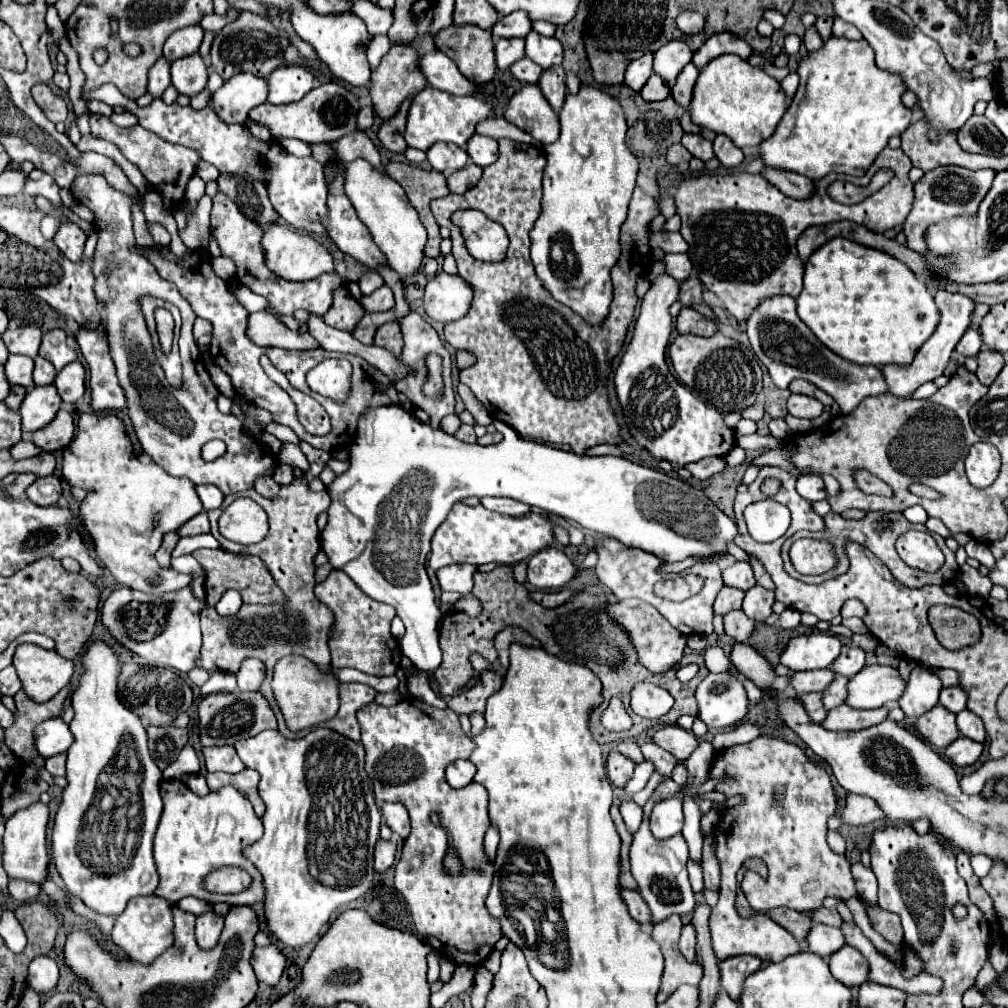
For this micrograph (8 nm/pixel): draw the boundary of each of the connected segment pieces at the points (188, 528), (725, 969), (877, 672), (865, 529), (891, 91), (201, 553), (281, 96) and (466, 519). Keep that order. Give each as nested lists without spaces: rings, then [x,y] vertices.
[[[200,512],[194,518],[190,518],[184,526],[178,528],[178,536],[196,536],[196,534],[204,534],[210,530],[210,522],[208,522],[208,514]]]
[[[734,956],[722,960],[720,966],[720,976],[722,976],[722,988],[728,992],[730,998],[738,1000],[738,992],[742,990],[742,978],[746,974],[752,974],[758,970],[762,960],[758,956]]]
[[[872,664],[848,680],[848,696],[844,702],[858,710],[870,710],[896,702],[902,692],[904,680],[896,668]]]
[[[828,512],[828,514],[824,516],[824,522],[826,522],[826,534],[815,532],[811,533],[808,538],[830,542],[834,547],[834,551],[838,559],[836,566],[819,576],[802,576],[802,574],[798,574],[794,569],[794,566],[792,566],[790,558],[788,558],[788,549],[796,539],[805,538],[807,536],[799,536],[799,532],[797,532],[792,538],[784,542],[781,549],[782,558],[784,558],[784,570],[788,572],[792,578],[802,580],[802,582],[808,584],[819,584],[844,574],[849,568],[849,560],[845,554],[844,547],[848,540],[854,540],[854,542],[862,544],[864,548],[872,550],[872,554],[874,554],[874,556],[878,556],[878,558],[888,566],[888,570],[892,572],[892,576],[894,576],[900,584],[908,586],[908,588],[922,588],[922,586],[926,586],[926,584],[940,584],[940,586],[944,586],[944,584],[948,584],[948,582],[952,582],[952,580],[956,578],[956,572],[958,572],[956,556],[954,556],[954,552],[946,546],[944,538],[942,538],[942,536],[938,536],[938,534],[934,534],[934,538],[936,538],[936,542],[938,542],[940,550],[942,550],[942,552],[944,552],[944,556],[946,556],[946,562],[944,562],[944,566],[942,566],[938,572],[922,572],[922,570],[914,570],[914,568],[910,568],[908,564],[904,564],[904,562],[902,562],[902,558],[898,556],[896,546],[894,546],[894,544],[896,544],[896,540],[898,540],[898,536],[900,536],[900,534],[904,534],[904,532],[908,532],[908,530],[926,530],[926,526],[924,526],[924,524],[912,524],[912,522],[908,522],[908,520],[904,518],[904,514],[902,514],[902,512],[868,512],[868,514],[866,514],[864,518],[860,518],[860,520],[844,520],[838,512]]]
[[[834,36],[828,38],[818,52],[806,54],[802,58],[798,76],[800,86],[790,108],[786,110],[776,132],[760,144],[762,160],[766,166],[794,170],[808,176],[810,180],[822,178],[828,172],[862,176],[880,154],[880,150],[886,148],[888,138],[900,136],[910,126],[910,108],[902,104],[902,94],[906,92],[902,76],[880,70],[874,62],[874,50],[864,38],[856,42]]]
[[[222,548],[218,550],[196,550],[194,558],[202,564],[204,572],[206,572],[206,604],[208,606],[216,606],[216,602],[220,600],[220,596],[226,590],[238,590],[242,596],[242,602],[246,604],[286,604],[286,596],[284,592],[274,584],[274,578],[270,576],[270,572],[266,570],[264,562],[258,556],[244,556],[244,554],[232,554],[226,552]]]
[[[282,66],[276,68],[268,78],[268,102],[270,104],[290,104],[300,100],[306,92],[314,88],[312,74],[302,66]]]
[[[456,502],[452,512],[448,514],[446,522],[438,526],[432,538],[432,552],[428,558],[430,568],[442,568],[456,562],[468,562],[474,566],[496,562],[496,564],[516,564],[522,560],[528,560],[532,554],[548,548],[554,542],[554,526],[562,526],[570,534],[570,544],[580,546],[584,542],[584,532],[576,526],[572,526],[566,518],[548,514],[548,518],[528,512],[524,516],[512,518],[504,516],[492,510],[486,510],[482,504],[478,506],[466,506],[462,502]]]

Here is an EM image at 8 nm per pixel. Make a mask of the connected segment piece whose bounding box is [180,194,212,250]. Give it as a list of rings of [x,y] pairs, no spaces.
[[[204,194],[202,200],[198,200],[198,206],[194,210],[194,216],[188,220],[188,226],[184,232],[180,232],[180,238],[186,246],[192,250],[204,250],[208,246],[208,232],[210,232],[210,208],[212,198]]]

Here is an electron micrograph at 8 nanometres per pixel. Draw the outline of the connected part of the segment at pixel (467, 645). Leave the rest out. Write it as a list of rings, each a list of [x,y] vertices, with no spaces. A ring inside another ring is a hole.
[[[496,566],[492,572],[476,572],[474,574],[472,594],[482,604],[482,612],[478,616],[468,616],[460,610],[448,610],[448,612],[444,612],[444,616],[440,620],[440,648],[442,648],[444,658],[442,658],[442,664],[438,666],[438,670],[432,674],[436,680],[440,696],[444,696],[444,698],[454,696],[456,692],[460,692],[470,682],[470,678],[474,674],[474,668],[470,664],[470,654],[476,652],[476,654],[484,656],[488,662],[496,662],[494,636],[500,630],[504,630],[506,626],[518,626],[538,640],[550,640],[550,654],[552,656],[562,656],[562,652],[566,650],[568,662],[572,660],[576,664],[588,666],[600,678],[600,682],[604,686],[602,688],[604,702],[590,712],[590,720],[588,720],[590,732],[598,744],[608,744],[608,742],[640,736],[642,732],[646,732],[654,726],[652,720],[638,718],[636,714],[630,712],[630,692],[632,692],[634,684],[642,682],[642,680],[648,680],[656,686],[666,688],[676,698],[676,704],[668,712],[668,720],[664,718],[664,724],[676,724],[676,720],[682,714],[692,714],[692,716],[698,714],[698,704],[694,698],[698,682],[690,682],[690,684],[680,682],[676,678],[676,670],[670,670],[666,674],[650,674],[648,670],[642,670],[642,666],[638,666],[638,662],[636,662],[634,648],[630,646],[630,640],[626,638],[626,634],[622,634],[622,630],[618,630],[618,626],[614,626],[614,622],[610,622],[610,618],[606,618],[606,614],[596,610],[598,606],[606,606],[606,598],[604,598],[602,588],[586,586],[578,596],[568,600],[564,606],[548,610],[530,598],[530,592],[526,590],[524,584],[514,582],[512,566]],[[612,696],[618,696],[624,702],[628,714],[634,718],[632,730],[608,732],[600,724],[600,714]]]

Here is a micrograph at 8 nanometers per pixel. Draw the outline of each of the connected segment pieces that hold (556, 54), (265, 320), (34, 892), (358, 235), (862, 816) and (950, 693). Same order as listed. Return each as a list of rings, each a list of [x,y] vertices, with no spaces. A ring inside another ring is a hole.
[[[530,32],[526,38],[526,56],[534,60],[540,68],[550,68],[562,64],[562,44],[556,38],[546,38]]]
[[[266,312],[250,314],[246,334],[252,342],[264,344],[264,346],[282,346],[282,348],[316,348],[318,346],[318,342],[308,332],[298,334]]]
[[[10,878],[8,890],[14,899],[20,903],[24,903],[29,901],[29,899],[35,899],[38,896],[40,885],[37,883]]]
[[[336,166],[336,180],[330,186],[328,194],[328,206],[330,206],[330,216],[326,220],[326,226],[330,228],[330,236],[336,240],[338,248],[360,260],[362,264],[370,268],[390,268],[386,262],[386,256],[374,246],[374,240],[370,238],[370,230],[360,222],[356,216],[356,210],[350,206],[350,200],[344,196],[342,190],[342,168]]]
[[[848,792],[842,816],[839,818],[837,814],[832,815],[827,822],[827,827],[829,831],[835,831],[842,822],[847,822],[852,826],[864,826],[878,820],[882,822],[882,812],[878,810],[872,798]]]
[[[960,686],[942,688],[942,692],[940,692],[940,704],[942,704],[946,710],[958,714],[962,708],[966,708],[966,694],[962,692]]]

